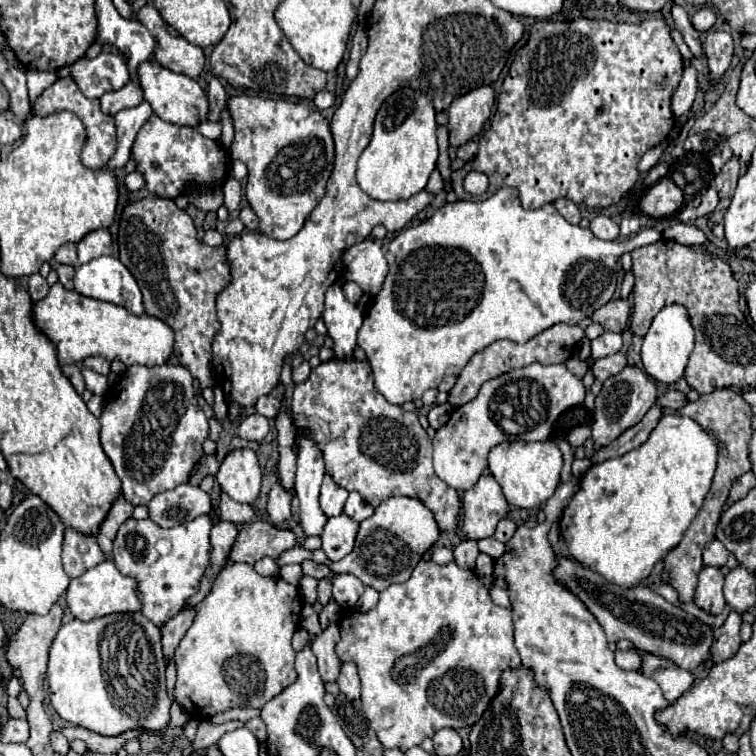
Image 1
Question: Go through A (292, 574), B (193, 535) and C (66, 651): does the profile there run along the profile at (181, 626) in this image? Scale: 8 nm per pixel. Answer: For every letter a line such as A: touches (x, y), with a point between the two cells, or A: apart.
A: apart
B: touches (173, 616)
C: touches (162, 647)

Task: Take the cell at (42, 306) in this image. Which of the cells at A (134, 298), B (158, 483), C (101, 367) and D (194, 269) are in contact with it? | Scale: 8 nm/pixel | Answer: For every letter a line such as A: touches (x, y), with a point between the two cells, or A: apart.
A: touches (108, 302)
B: touches (146, 365)
C: touches (94, 355)
D: touches (168, 326)

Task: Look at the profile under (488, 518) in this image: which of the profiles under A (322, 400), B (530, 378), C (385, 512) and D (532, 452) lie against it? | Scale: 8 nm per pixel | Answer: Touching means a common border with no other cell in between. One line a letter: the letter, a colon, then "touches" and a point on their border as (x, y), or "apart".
A: touches (461, 508)
B: touches (476, 481)
C: apart
D: touches (500, 488)

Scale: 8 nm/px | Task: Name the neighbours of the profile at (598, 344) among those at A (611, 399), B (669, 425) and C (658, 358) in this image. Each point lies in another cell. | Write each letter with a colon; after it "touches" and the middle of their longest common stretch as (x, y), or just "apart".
A: apart
B: apart
C: apart

